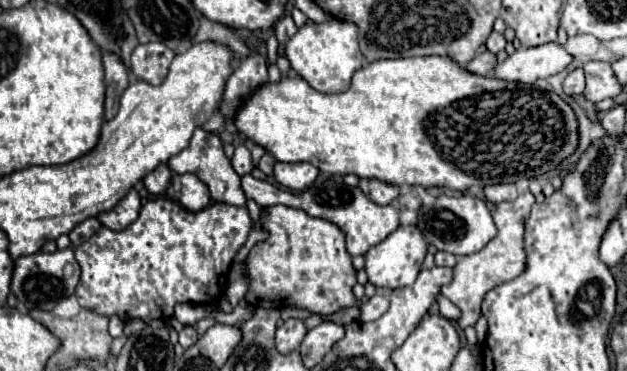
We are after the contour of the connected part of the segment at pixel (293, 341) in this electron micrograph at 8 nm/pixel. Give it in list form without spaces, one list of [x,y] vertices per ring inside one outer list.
[[[285,320],[285,324],[283,324],[281,328],[277,328],[275,348],[277,348],[281,354],[289,354],[291,350],[299,348],[305,332],[307,332],[307,328],[303,326],[301,320]]]

